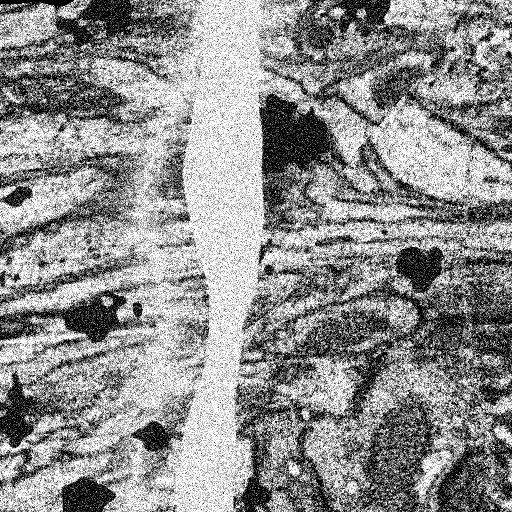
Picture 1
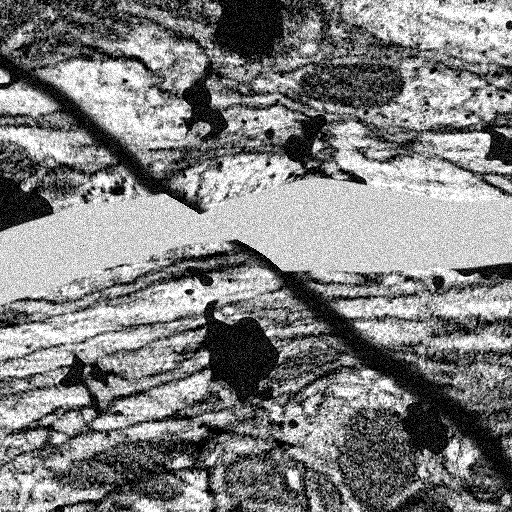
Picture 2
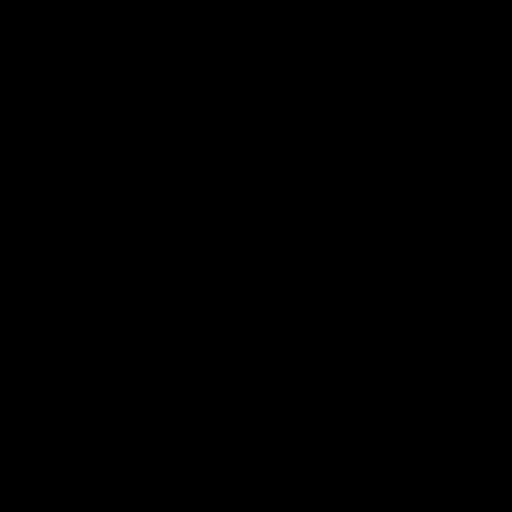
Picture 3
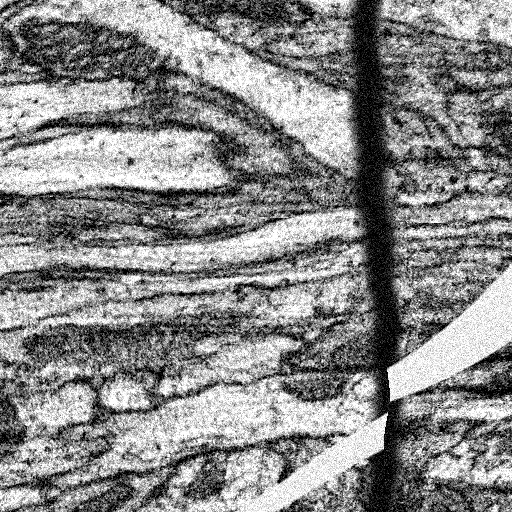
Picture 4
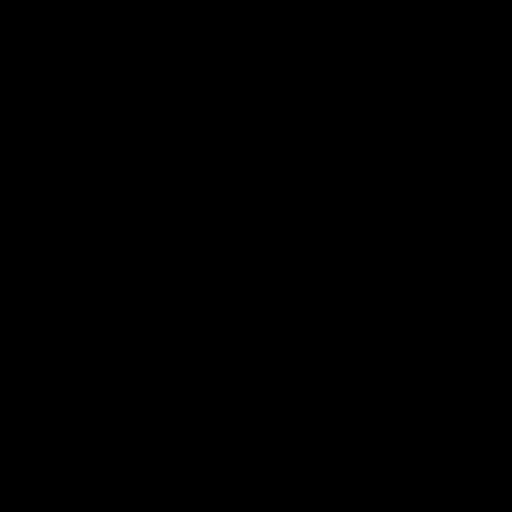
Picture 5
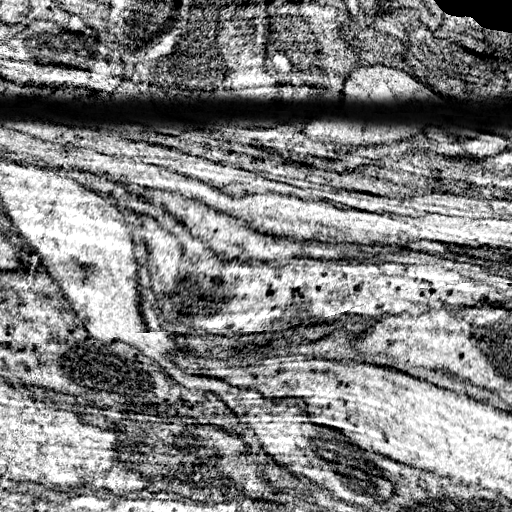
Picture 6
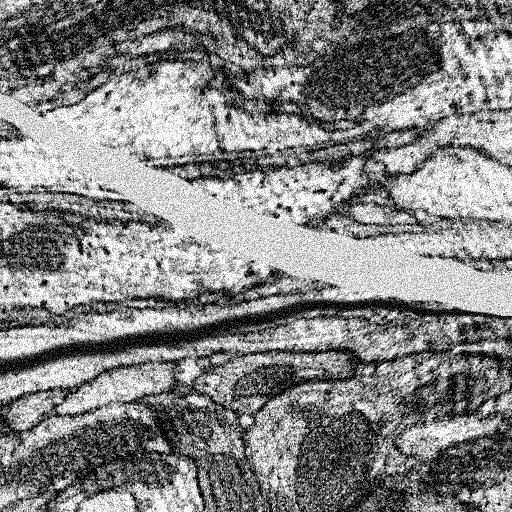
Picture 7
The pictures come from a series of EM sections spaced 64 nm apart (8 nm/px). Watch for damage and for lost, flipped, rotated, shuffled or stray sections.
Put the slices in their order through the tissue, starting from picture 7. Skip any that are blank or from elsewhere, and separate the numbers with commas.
7, 2, 6, 1, 4

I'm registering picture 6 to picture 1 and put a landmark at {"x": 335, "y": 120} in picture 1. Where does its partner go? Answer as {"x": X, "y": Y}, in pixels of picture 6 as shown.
{"x": 184, "y": 369}

